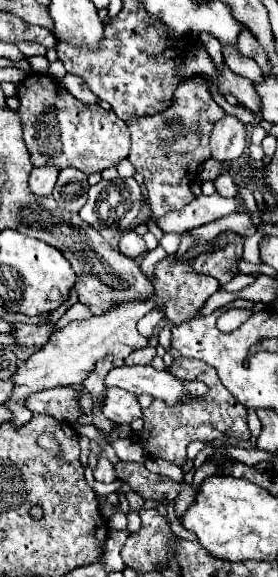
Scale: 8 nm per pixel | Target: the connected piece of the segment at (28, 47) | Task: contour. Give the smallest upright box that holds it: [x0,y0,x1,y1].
[17,41,47,57]

